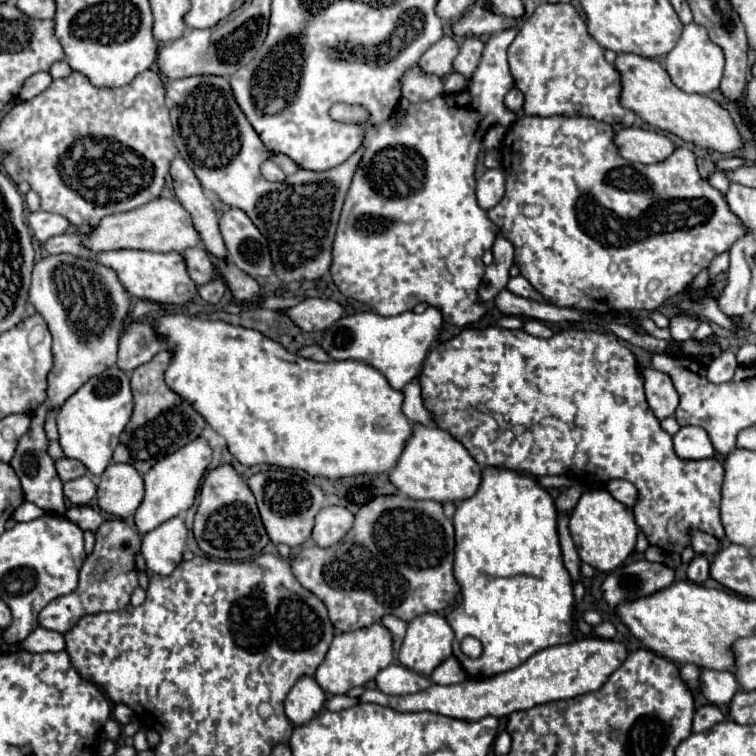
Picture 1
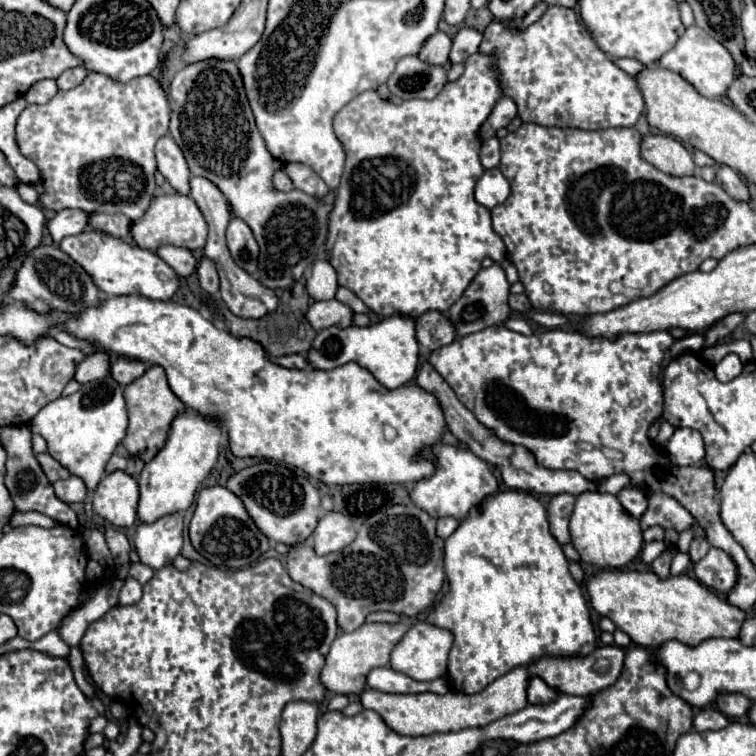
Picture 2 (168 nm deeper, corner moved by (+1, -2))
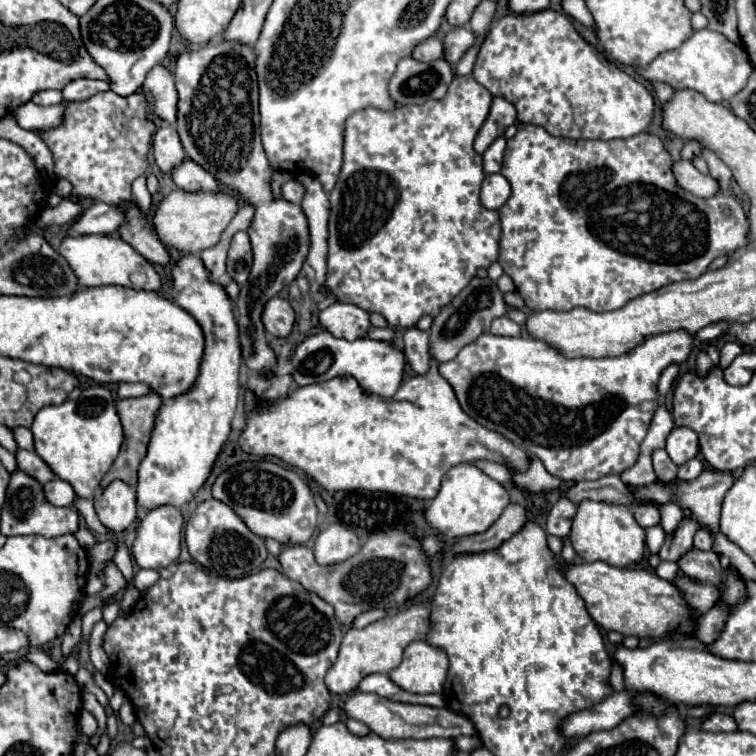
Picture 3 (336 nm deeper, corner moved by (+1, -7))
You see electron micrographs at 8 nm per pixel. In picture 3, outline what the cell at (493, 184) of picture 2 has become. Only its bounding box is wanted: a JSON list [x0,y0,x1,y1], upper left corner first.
[480,174,510,210]

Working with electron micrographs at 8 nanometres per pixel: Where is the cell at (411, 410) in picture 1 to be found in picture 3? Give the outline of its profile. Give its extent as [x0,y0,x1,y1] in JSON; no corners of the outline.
[475,460,516,488]

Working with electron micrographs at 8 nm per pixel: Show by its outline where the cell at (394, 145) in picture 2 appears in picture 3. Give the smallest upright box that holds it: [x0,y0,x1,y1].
[326,74,500,328]

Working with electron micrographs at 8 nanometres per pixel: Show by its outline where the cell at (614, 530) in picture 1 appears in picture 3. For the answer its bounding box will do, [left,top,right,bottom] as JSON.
[570,500,644,566]

